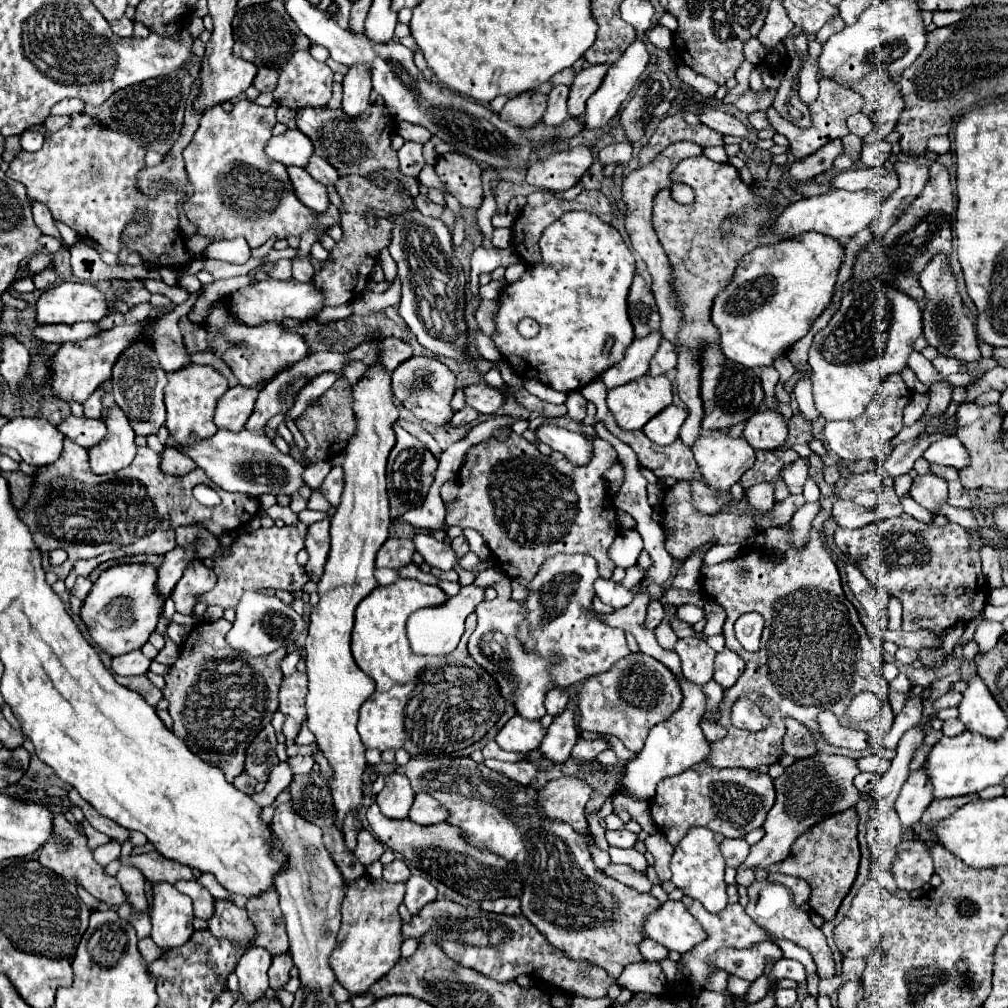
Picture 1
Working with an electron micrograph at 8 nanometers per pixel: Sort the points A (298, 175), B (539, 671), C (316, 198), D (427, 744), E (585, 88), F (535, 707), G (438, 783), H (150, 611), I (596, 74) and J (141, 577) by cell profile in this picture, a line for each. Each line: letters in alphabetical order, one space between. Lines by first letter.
A C
B F
D
E I
G
H J

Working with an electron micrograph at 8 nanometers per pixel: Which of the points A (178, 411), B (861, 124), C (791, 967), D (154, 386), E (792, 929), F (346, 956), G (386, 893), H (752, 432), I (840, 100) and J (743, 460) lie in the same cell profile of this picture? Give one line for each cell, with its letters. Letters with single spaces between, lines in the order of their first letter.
A
B
C
D
E
F G
H
I
J

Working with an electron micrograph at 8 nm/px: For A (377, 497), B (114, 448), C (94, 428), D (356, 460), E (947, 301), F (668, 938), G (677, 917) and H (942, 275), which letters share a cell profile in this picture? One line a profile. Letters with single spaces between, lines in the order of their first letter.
A D
B
C
E H
F G

